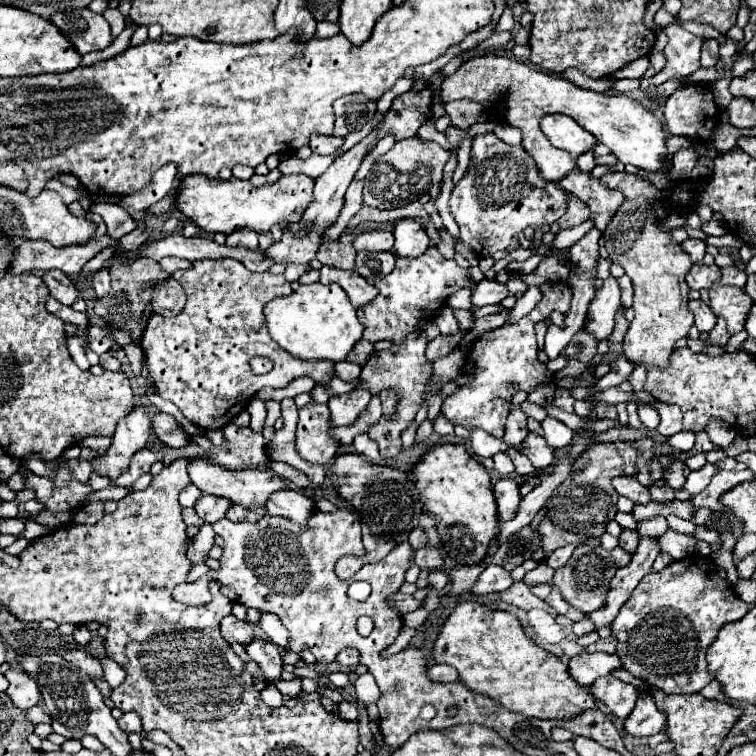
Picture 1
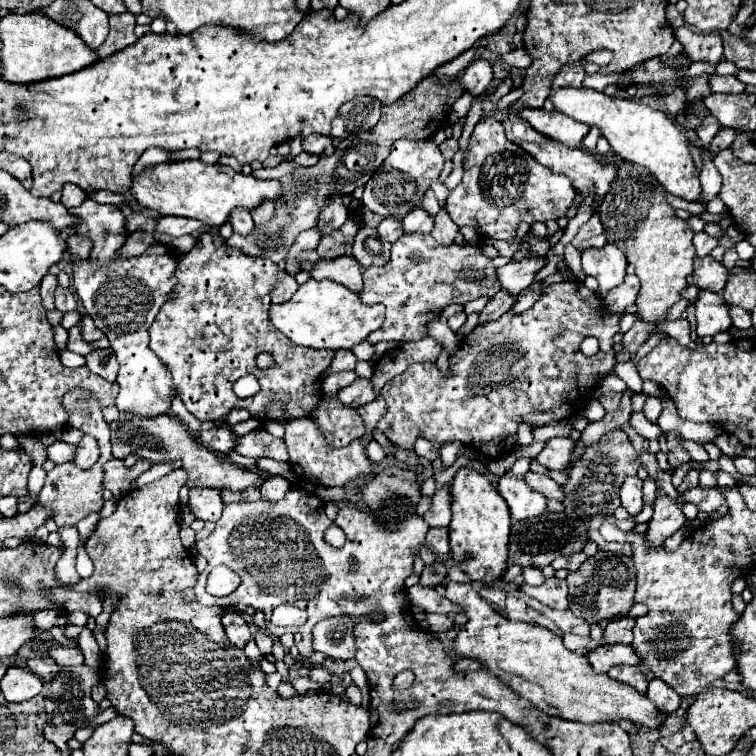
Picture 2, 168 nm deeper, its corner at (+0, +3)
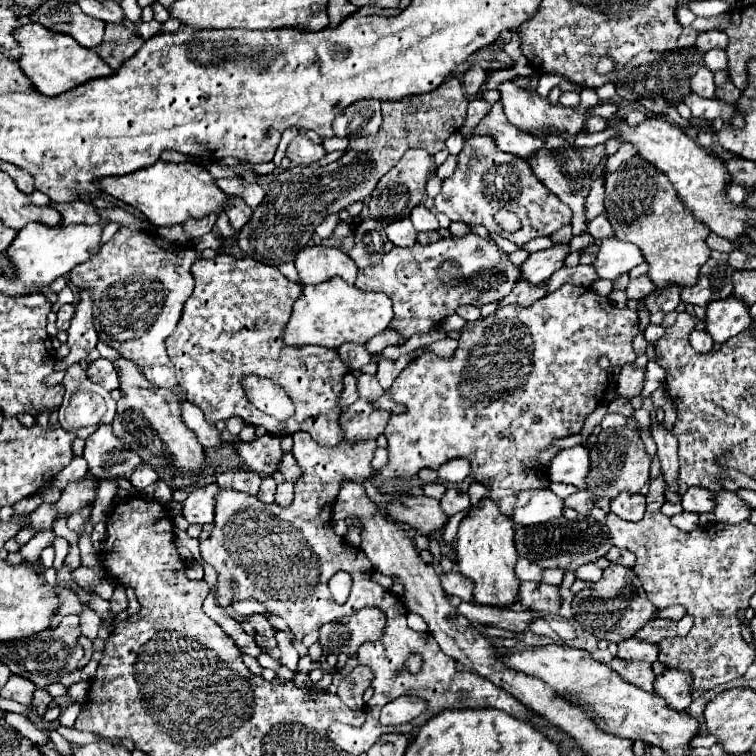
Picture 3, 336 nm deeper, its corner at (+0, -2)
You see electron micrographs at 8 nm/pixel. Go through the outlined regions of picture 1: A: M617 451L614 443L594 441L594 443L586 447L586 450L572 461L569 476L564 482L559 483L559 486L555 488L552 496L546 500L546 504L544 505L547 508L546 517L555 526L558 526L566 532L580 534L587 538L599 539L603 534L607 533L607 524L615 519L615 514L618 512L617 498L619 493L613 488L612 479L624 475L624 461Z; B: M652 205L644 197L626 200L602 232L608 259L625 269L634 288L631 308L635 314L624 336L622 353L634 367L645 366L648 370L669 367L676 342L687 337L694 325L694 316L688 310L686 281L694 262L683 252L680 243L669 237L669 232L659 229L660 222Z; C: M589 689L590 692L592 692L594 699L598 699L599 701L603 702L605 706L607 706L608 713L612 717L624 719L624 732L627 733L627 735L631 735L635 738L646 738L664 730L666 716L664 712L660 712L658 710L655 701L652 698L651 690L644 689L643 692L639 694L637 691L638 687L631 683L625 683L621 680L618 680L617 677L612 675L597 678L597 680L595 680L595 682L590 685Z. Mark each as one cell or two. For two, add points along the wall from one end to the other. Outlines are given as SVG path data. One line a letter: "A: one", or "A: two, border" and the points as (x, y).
A: one
B: one
C: two, border (640, 694), (628, 716), (624, 719)

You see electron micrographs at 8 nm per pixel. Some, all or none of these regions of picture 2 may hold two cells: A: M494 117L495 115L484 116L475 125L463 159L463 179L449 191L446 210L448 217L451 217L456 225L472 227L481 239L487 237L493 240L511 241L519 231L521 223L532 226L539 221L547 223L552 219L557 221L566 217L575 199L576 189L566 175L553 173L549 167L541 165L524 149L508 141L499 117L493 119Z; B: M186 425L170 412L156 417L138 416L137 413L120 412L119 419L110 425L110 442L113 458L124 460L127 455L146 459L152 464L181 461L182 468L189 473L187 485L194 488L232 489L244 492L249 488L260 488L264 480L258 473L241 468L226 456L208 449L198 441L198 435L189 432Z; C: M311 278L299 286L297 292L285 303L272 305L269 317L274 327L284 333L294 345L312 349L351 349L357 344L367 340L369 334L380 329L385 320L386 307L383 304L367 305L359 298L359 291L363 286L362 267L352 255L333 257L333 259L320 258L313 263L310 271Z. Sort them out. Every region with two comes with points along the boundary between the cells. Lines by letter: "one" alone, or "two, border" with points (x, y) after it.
A: one
B: one
C: two, border (311, 278), (317, 280), (324, 278), (336, 280), (358, 293)

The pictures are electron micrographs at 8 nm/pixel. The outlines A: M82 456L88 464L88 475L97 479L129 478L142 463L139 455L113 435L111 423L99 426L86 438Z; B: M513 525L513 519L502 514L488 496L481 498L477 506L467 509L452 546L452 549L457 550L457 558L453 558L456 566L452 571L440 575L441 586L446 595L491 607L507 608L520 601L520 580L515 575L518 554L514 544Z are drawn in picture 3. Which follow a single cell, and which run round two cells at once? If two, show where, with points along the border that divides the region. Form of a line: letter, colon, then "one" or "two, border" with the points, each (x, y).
A: one
B: two, border (455, 568), (472, 581), (474, 585), (472, 590), (474, 600)

